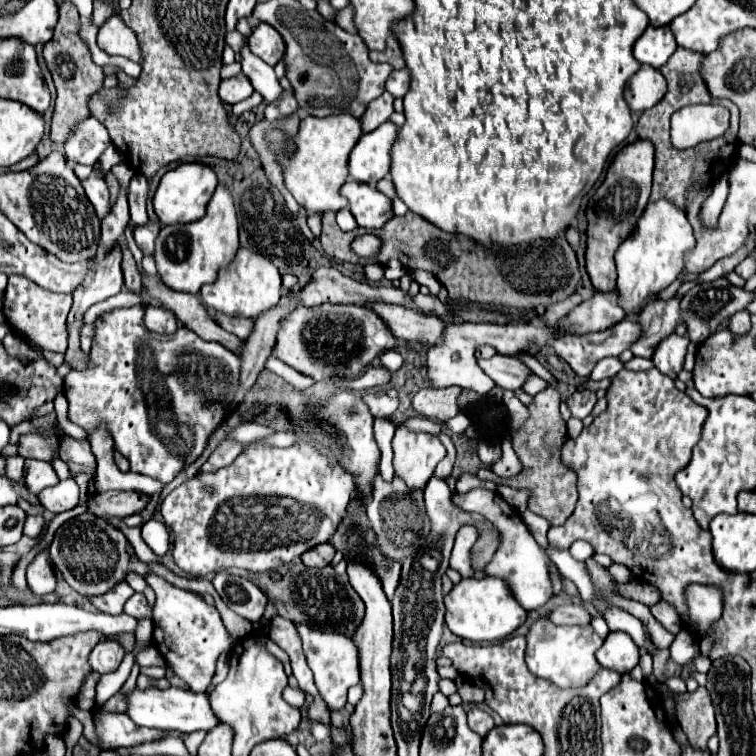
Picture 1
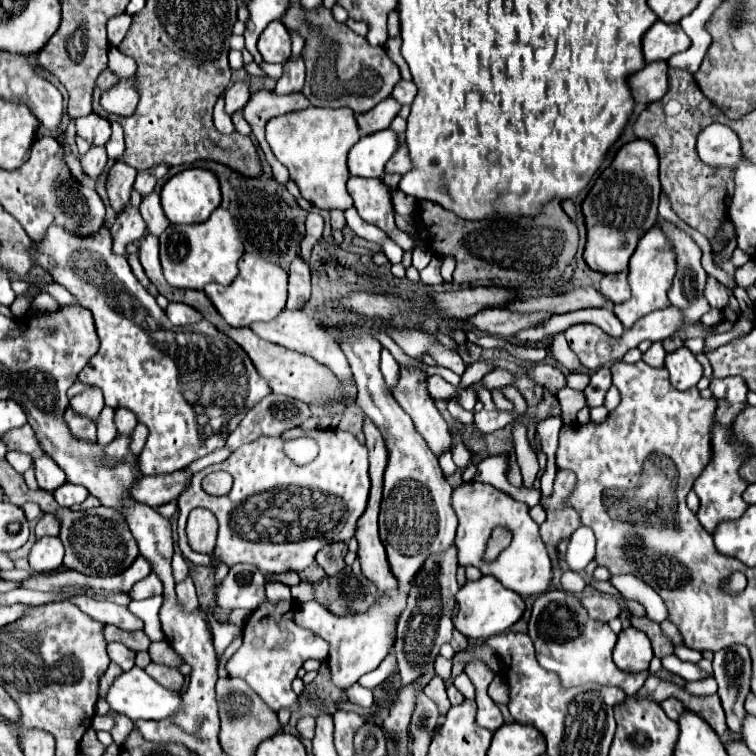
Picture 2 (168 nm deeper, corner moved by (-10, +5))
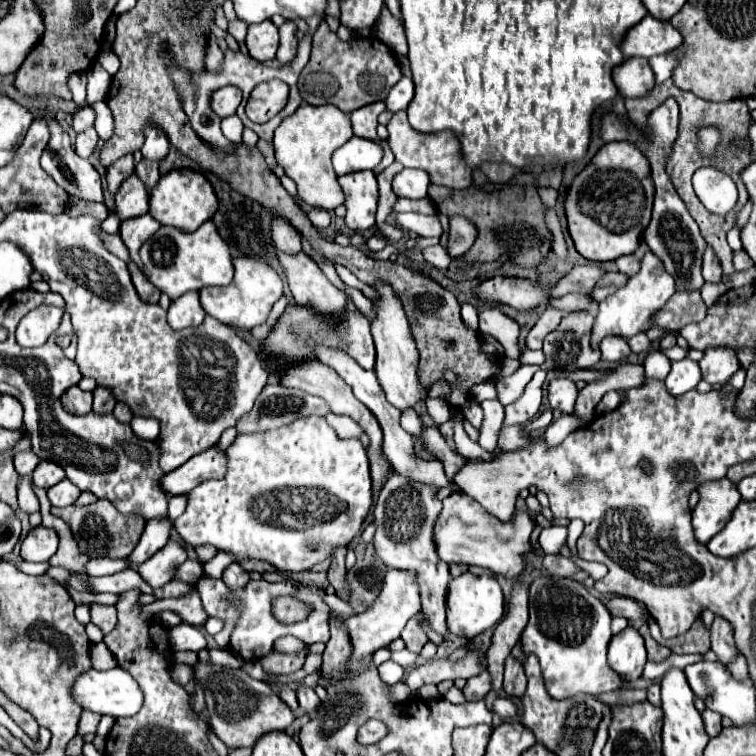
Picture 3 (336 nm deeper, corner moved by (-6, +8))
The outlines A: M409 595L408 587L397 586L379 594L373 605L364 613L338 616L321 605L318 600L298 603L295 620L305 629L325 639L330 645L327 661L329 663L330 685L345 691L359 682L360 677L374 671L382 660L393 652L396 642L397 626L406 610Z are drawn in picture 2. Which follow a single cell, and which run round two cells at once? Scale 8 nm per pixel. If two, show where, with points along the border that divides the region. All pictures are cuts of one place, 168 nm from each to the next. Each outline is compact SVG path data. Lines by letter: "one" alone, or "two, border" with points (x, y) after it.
A: one

